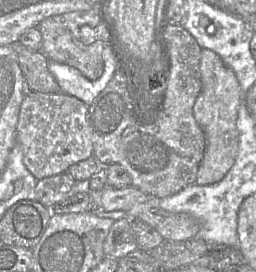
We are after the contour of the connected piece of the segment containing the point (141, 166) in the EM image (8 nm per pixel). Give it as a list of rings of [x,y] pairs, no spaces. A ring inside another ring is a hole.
[[[167,23],[163,40],[169,48],[170,71],[163,111],[153,124],[141,124],[134,119],[126,77],[119,70],[88,106],[94,158],[102,167],[120,164],[130,175],[131,185],[152,198],[165,198],[194,184],[206,147],[205,134],[193,114],[202,87],[202,48],[179,24]]]

